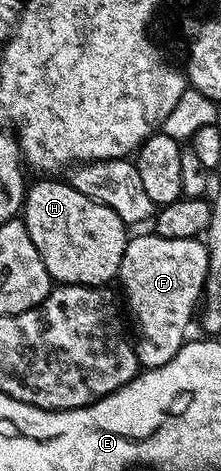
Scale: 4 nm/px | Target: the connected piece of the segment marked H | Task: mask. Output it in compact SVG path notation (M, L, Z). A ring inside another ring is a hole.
M41 178L38 184L28 185L23 205L23 223L43 266L47 266L50 281L62 284L92 284L105 286L109 279L116 277L121 270L123 254L127 243L127 225L121 221L119 214L75 190L61 178Z

